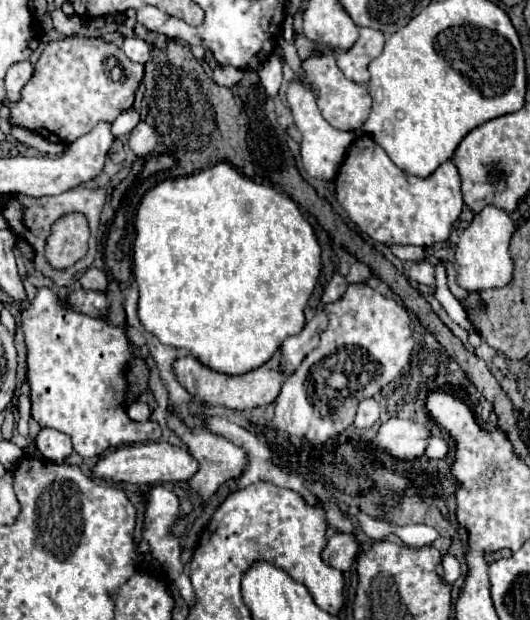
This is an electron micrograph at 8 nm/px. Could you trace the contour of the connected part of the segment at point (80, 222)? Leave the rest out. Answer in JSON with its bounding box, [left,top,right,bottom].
[44,211,90,271]

